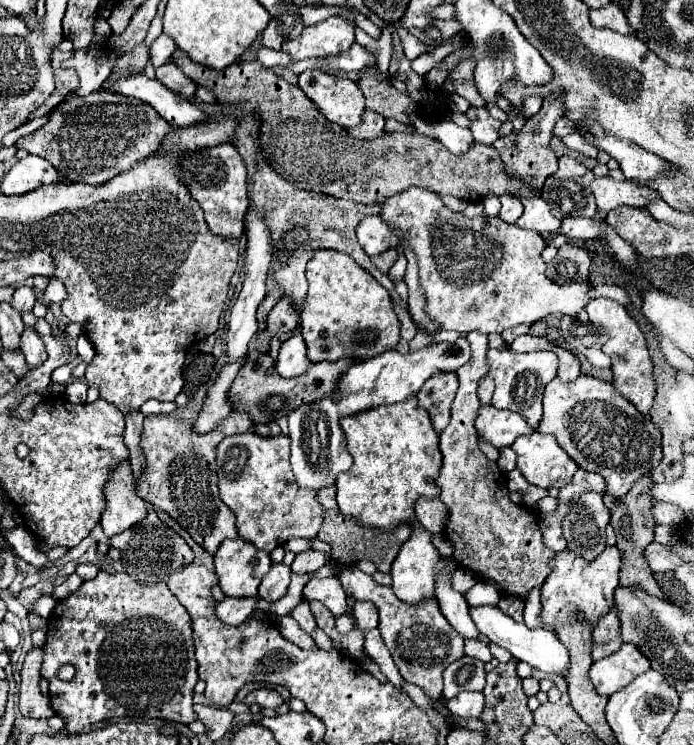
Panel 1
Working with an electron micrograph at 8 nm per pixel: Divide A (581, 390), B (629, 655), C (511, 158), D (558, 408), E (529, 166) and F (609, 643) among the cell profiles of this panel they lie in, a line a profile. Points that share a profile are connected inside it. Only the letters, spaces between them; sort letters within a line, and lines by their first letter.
A D
B
C E
F

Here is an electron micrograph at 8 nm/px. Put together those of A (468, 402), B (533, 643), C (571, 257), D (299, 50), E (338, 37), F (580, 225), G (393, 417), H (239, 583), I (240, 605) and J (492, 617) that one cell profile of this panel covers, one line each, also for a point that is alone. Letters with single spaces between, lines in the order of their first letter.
A
B J
C
D E
F
G
H
I

